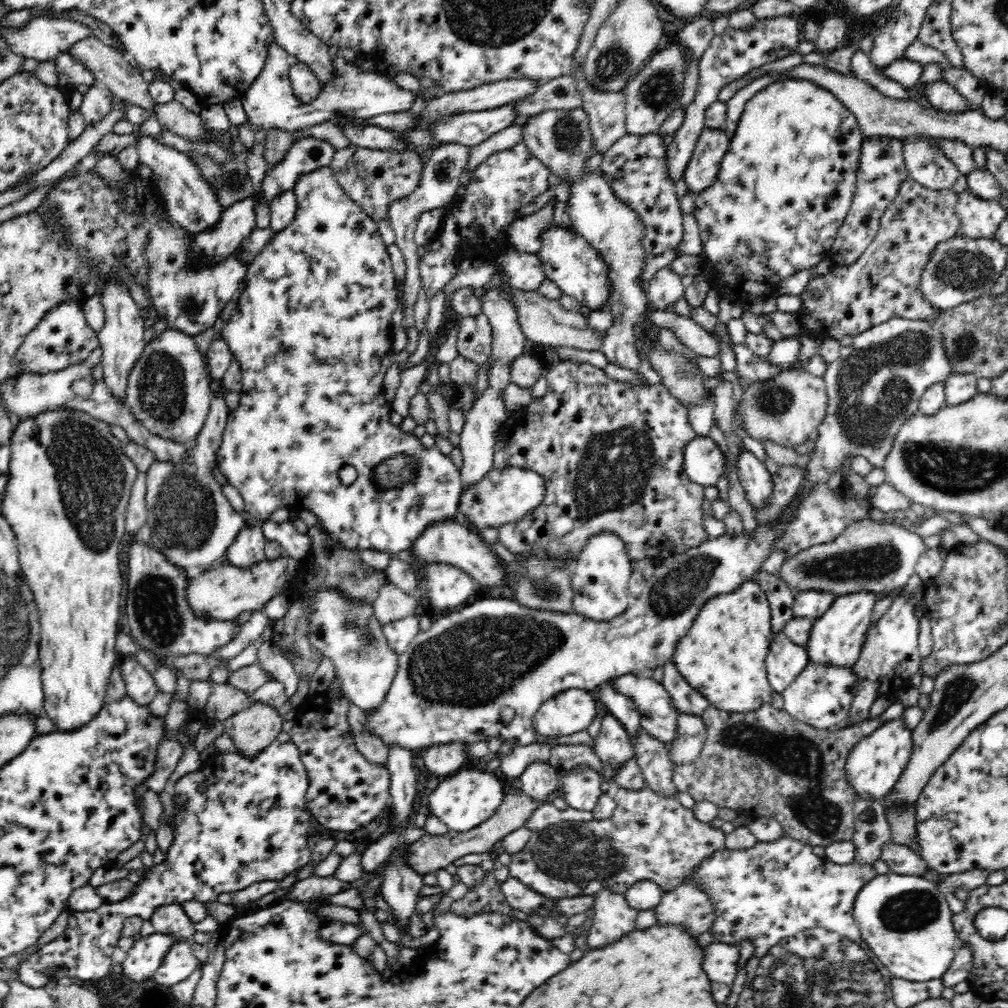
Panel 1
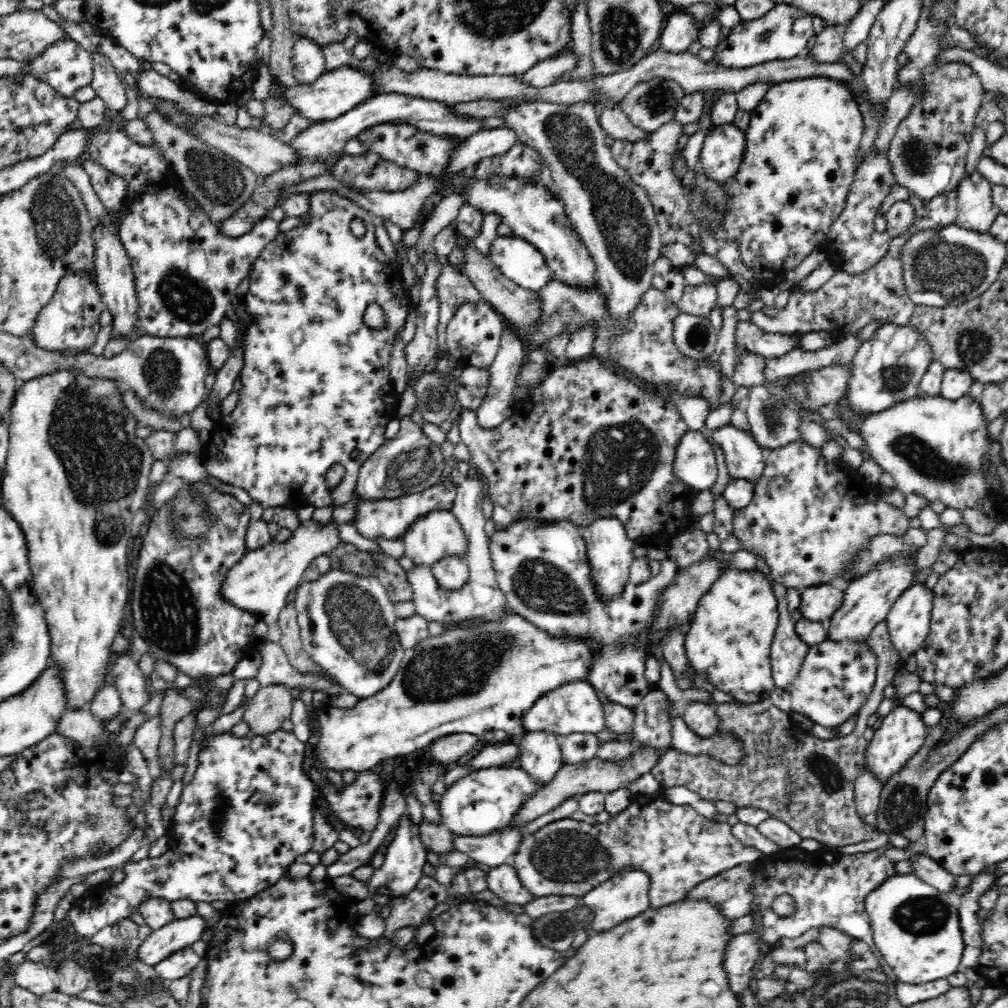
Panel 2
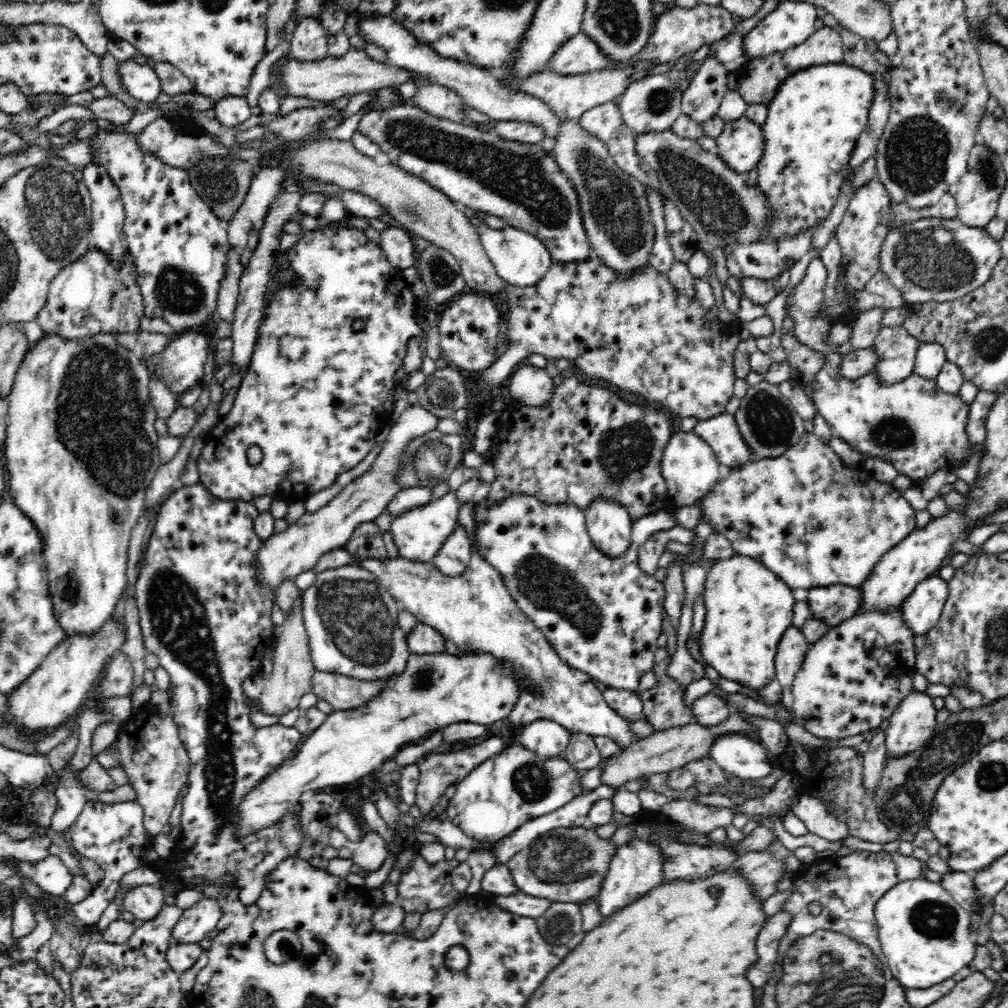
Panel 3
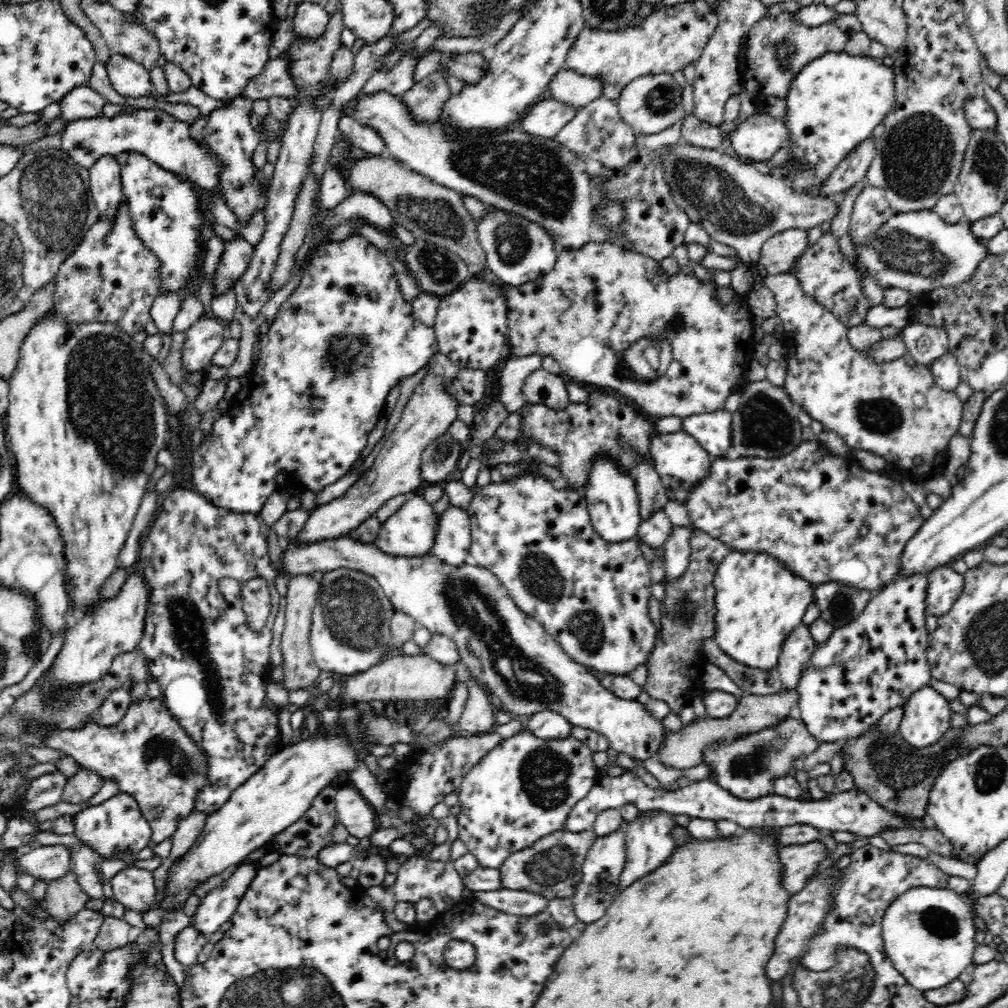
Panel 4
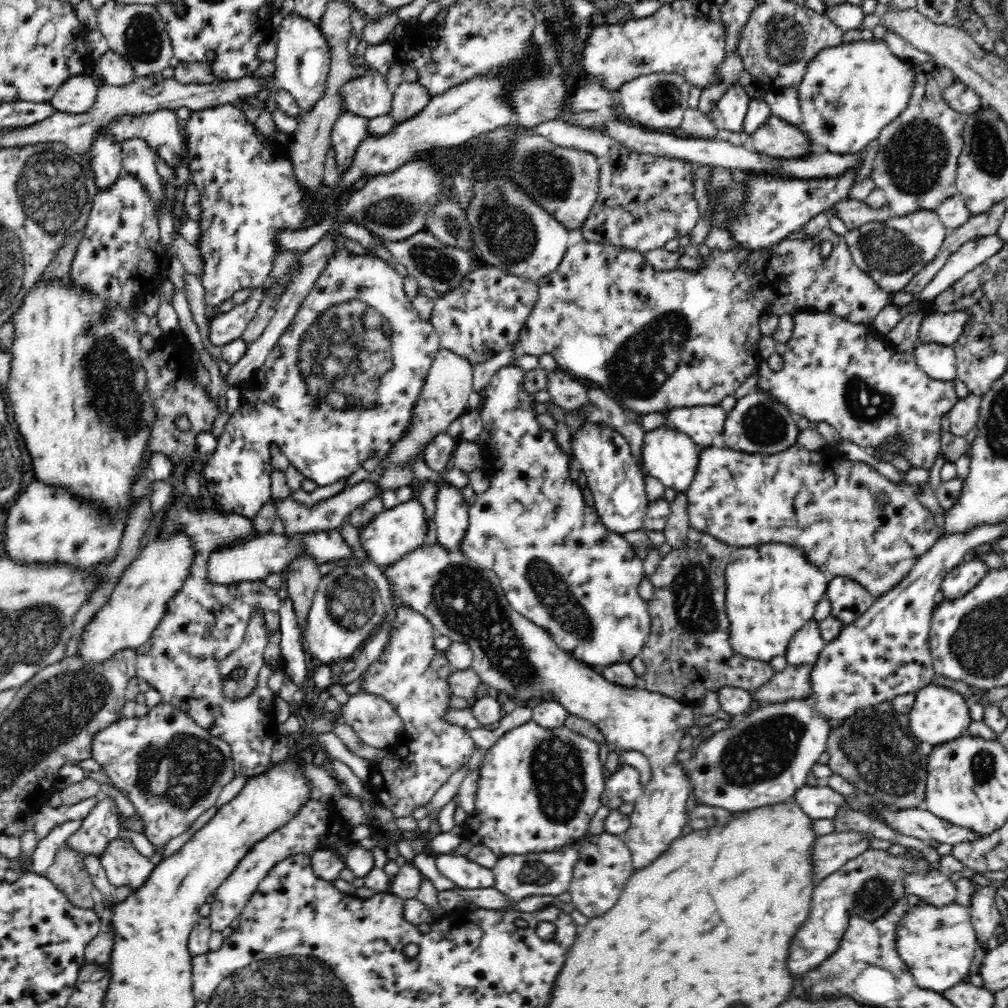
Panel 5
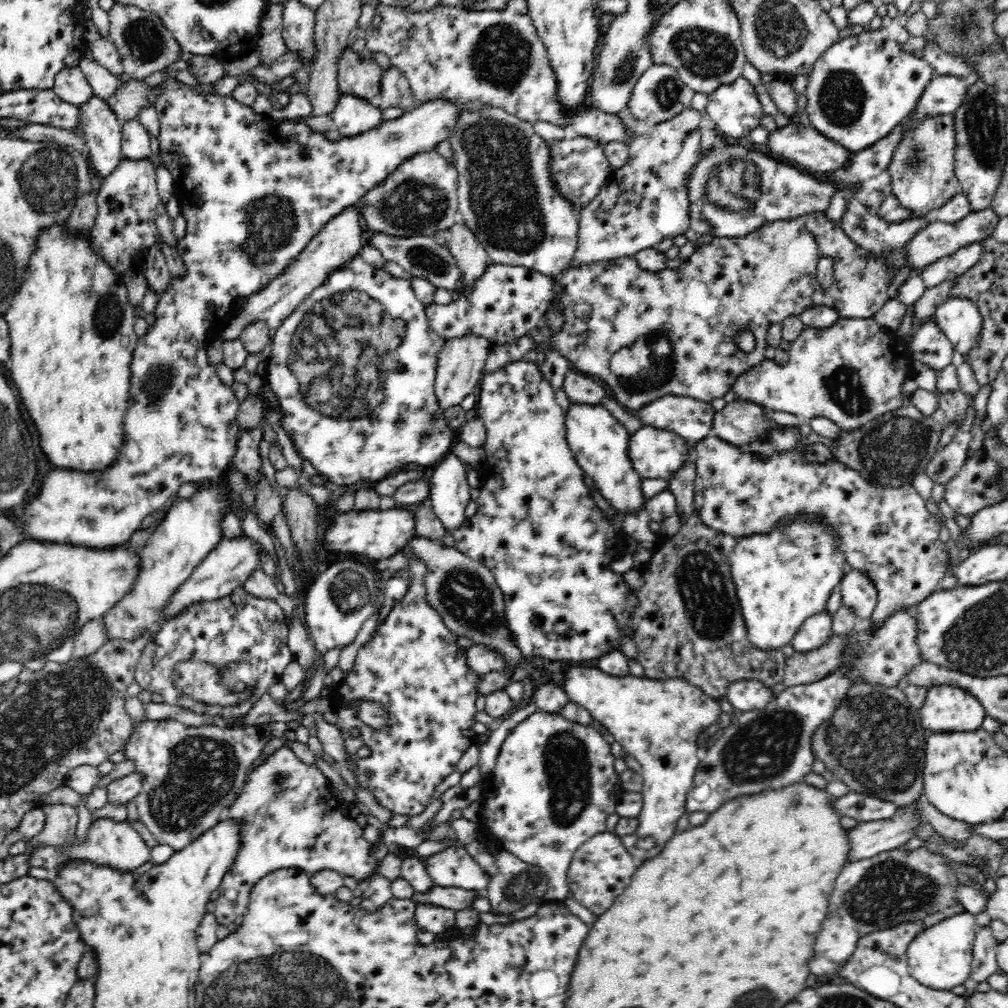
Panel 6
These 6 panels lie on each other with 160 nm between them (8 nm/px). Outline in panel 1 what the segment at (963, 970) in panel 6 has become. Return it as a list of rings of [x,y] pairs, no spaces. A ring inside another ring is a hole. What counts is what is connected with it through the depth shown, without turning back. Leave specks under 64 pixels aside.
[[[888,872],[874,876],[866,882],[852,904],[852,915],[858,923],[860,935],[864,943],[880,959],[892,977],[925,982],[942,979],[954,961],[956,950],[960,947],[957,932],[952,926],[952,914],[947,898],[934,883],[911,874]]]

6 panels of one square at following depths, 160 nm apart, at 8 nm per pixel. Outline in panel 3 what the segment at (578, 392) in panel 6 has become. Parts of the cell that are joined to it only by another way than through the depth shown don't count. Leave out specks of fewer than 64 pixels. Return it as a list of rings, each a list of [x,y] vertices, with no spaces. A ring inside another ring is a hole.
[[[526,362],[513,372],[504,388],[519,404],[540,406],[552,398],[554,384],[544,365]]]

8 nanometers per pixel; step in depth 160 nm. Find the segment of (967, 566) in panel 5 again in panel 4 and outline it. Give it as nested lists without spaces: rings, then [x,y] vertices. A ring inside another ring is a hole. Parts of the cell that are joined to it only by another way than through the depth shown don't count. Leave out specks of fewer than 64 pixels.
[[[941,566],[926,578],[926,615],[939,617],[946,614],[962,593],[964,579],[950,566]]]

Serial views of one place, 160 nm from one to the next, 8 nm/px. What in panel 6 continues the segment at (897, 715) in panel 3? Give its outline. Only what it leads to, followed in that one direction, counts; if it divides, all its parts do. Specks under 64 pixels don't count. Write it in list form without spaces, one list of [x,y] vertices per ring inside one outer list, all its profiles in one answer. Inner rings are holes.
[[[954,685],[931,686],[918,709],[920,722],[927,734],[972,732],[980,729],[987,715],[982,703]]]

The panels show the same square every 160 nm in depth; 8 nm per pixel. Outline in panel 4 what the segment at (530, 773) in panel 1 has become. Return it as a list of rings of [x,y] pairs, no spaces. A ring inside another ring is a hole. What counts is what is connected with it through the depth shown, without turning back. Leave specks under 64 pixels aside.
[[[552,710],[538,711],[524,720],[526,730],[534,737],[541,740],[564,740],[570,738],[573,726],[560,715]]]

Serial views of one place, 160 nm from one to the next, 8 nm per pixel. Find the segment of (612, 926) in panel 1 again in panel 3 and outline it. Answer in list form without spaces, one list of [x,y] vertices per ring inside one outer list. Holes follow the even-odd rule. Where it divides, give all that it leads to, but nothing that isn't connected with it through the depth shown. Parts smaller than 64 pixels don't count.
[[[632,839],[617,848],[600,890],[590,898],[590,901],[598,905],[600,915],[606,918],[642,898],[660,883],[662,883],[662,853],[650,841]]]

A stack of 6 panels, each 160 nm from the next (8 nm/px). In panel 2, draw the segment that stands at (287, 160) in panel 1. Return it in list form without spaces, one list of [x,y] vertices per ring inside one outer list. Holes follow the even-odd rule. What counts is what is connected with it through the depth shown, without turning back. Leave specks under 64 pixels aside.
[[[380,93],[370,98],[365,103],[359,104],[358,108],[346,112],[343,116],[335,120],[316,123],[302,131],[288,143],[294,149],[296,160],[292,164],[282,166],[280,170],[260,177],[252,196],[236,210],[228,219],[222,222],[214,222],[220,229],[220,233],[230,237],[238,238],[250,232],[257,222],[264,219],[264,216],[274,206],[278,205],[283,194],[294,185],[303,180],[311,179],[320,175],[329,174],[329,158],[343,154],[343,148],[348,140],[359,136],[362,130],[377,126],[378,124],[409,124],[420,131],[426,131],[432,135],[446,136],[452,139],[460,139],[464,142],[470,135],[476,134],[486,129],[484,119],[468,118],[458,115],[454,111],[454,106],[444,102],[426,100],[413,96],[406,96],[396,93]]]

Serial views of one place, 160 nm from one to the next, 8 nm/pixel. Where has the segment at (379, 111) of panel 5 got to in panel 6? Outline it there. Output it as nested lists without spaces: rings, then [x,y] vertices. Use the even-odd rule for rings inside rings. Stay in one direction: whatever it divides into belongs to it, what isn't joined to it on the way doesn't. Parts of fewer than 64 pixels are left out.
[[[345,50],[338,60],[338,82],[341,93],[354,94],[376,103],[381,91],[383,70],[376,61],[360,60],[351,50]]]

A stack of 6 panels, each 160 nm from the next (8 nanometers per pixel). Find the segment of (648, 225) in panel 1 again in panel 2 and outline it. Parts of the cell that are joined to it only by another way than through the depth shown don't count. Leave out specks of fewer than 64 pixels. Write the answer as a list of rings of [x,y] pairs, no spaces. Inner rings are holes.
[[[671,121],[660,129],[648,133],[647,140],[636,142],[615,140],[610,147],[614,161],[626,171],[626,175],[630,175],[632,182],[639,184],[646,191],[654,207],[663,245],[661,257],[653,266],[651,286],[664,293],[664,299],[674,305],[679,304],[686,286],[682,266],[690,264],[702,252],[700,226],[695,214],[690,210],[681,178],[676,177],[673,168],[676,140],[682,136],[682,128],[678,122]]]

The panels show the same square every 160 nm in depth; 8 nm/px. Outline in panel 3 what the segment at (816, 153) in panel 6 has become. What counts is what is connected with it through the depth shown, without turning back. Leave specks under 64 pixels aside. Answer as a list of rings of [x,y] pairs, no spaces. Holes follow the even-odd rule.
[[[748,118],[725,122],[721,133],[716,136],[715,153],[730,169],[745,174],[756,168],[756,162],[764,152],[762,128]]]

